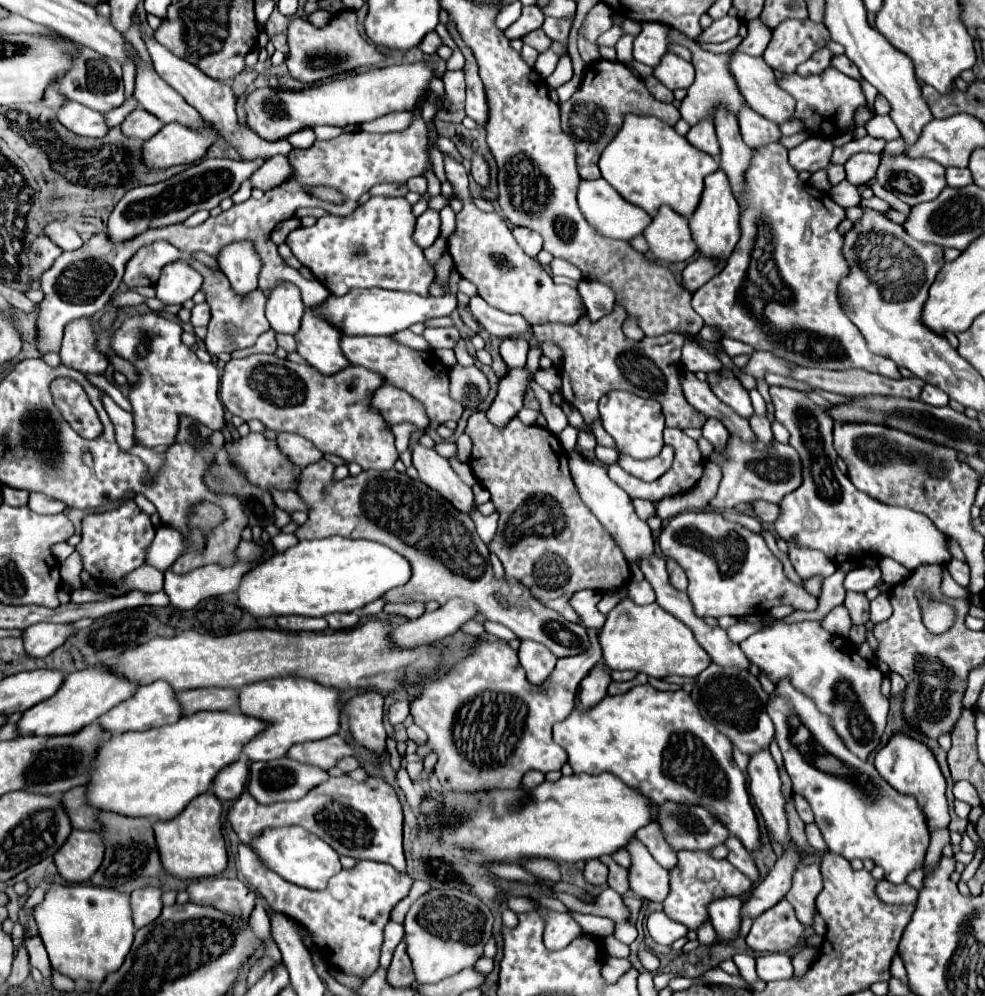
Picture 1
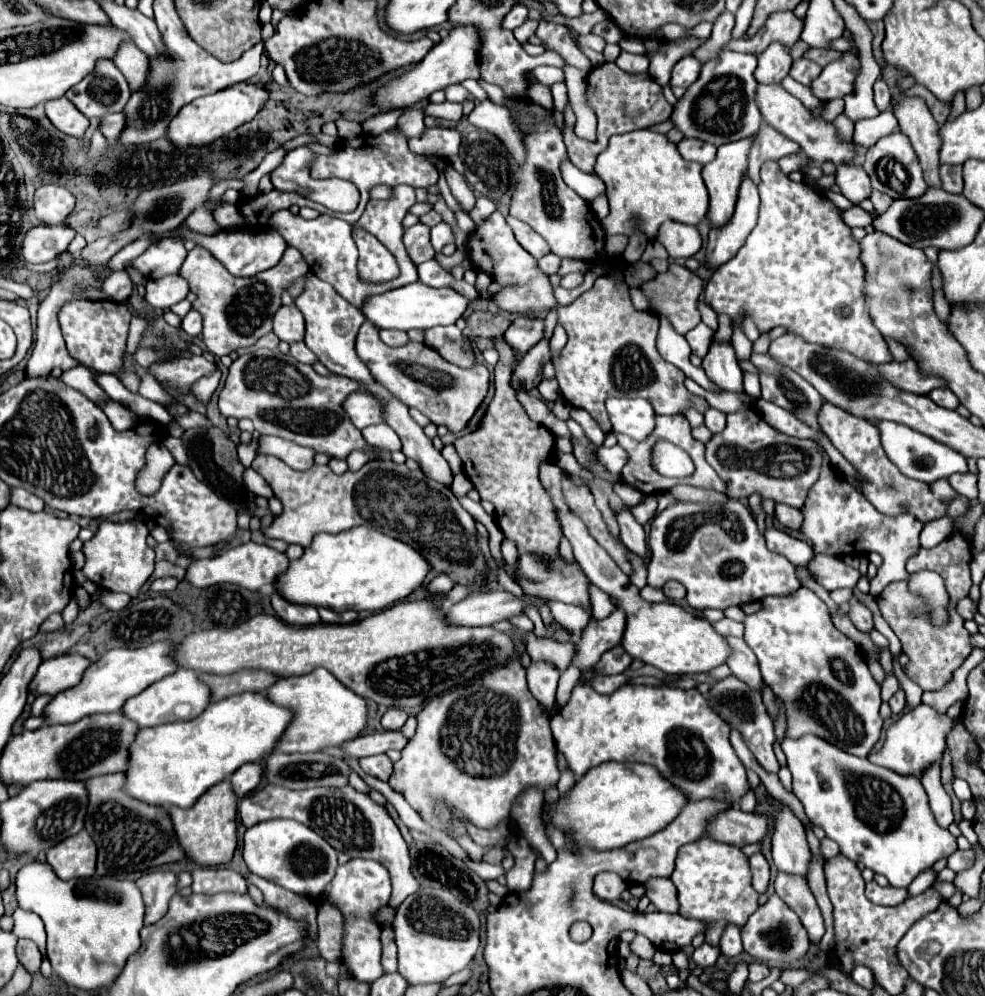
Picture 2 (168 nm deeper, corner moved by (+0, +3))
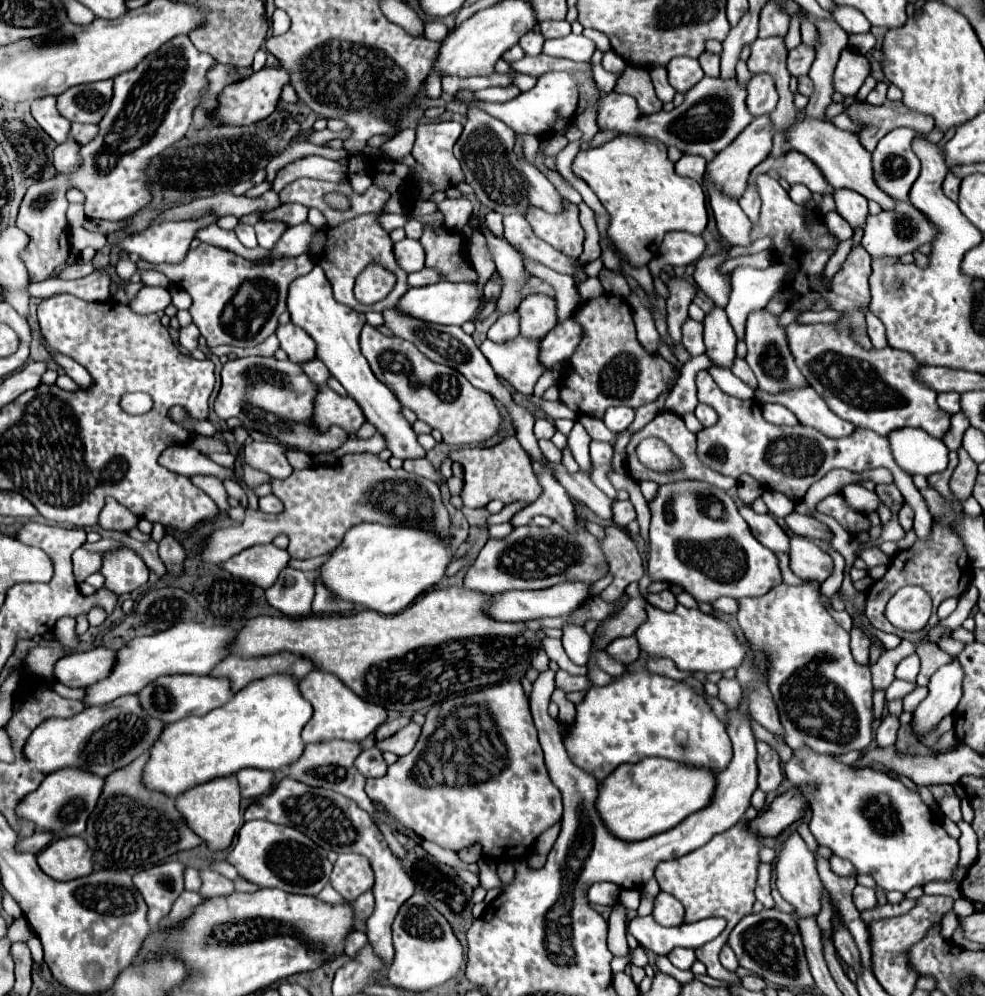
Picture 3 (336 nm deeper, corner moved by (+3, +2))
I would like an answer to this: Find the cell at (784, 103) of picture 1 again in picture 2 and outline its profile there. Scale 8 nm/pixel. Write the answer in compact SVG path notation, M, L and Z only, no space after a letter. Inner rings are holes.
M758 84L756 86L756 104L762 112L764 122L768 122L772 128L782 132L790 140L798 142L802 152L806 156L810 156L816 164L822 164L824 160L832 160L834 164L840 164L840 162L852 162L856 158L856 154L852 150L852 142L840 142L832 122L814 118L812 112L806 110L802 106L802 102L796 96L788 94L780 84Z

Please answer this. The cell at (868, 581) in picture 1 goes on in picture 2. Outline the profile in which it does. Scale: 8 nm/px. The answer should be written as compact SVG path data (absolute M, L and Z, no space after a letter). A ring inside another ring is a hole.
M816 554L816 560L812 560L812 564L808 566L814 574L816 580L820 580L820 584L832 592L838 588L854 588L860 580L860 572L844 562L838 562L838 558L834 556L820 556Z

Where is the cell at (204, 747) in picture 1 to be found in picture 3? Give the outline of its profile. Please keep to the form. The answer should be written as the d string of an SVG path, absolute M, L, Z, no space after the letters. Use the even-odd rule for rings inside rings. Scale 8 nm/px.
M285 673L257 679L249 683L245 689L237 691L227 705L209 711L205 717L189 715L177 723L169 723L165 727L165 733L161 733L157 745L153 745L153 749L149 751L151 757L149 765L145 765L143 781L145 785L149 785L149 789L157 789L161 793L169 793L169 797L177 797L185 789L191 789L193 785L201 785L205 781L237 773L239 769L245 767L269 769L269 771L277 771L283 767L287 769L301 757L305 749L301 731L311 717L313 717L313 707L309 701L301 697L299 679Z

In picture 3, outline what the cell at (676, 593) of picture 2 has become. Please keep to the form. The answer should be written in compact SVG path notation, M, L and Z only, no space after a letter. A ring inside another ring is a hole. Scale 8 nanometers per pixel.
M667 589L667 591L661 591L661 593L649 593L647 595L647 603L653 605L653 607L659 607L663 611L673 611L677 601L675 601L675 595Z

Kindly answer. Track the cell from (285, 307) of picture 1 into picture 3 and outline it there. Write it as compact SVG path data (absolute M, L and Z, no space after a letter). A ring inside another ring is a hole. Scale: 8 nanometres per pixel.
M287 323L277 327L277 339L281 343L281 349L287 353L289 361L301 365L307 361L313 361L317 357L317 345L315 341L297 325Z

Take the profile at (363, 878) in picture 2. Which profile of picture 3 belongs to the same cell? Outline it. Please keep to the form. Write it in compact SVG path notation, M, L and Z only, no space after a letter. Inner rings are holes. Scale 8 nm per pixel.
M341 853L333 865L331 885L347 901L355 901L373 887L373 869L363 855Z

